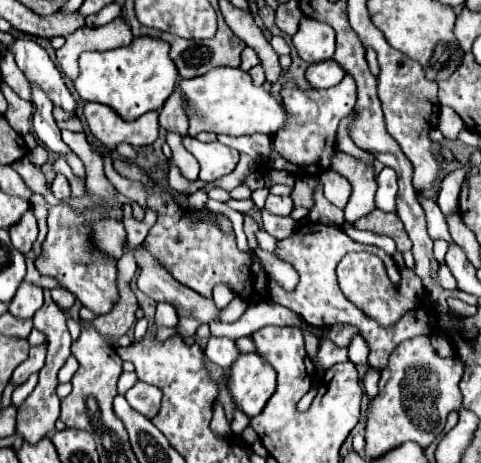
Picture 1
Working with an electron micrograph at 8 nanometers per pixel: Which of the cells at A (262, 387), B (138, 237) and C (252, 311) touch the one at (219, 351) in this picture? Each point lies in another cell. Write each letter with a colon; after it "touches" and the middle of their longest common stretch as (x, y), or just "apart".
A: touches (233, 362)
B: apart
C: touches (223, 336)

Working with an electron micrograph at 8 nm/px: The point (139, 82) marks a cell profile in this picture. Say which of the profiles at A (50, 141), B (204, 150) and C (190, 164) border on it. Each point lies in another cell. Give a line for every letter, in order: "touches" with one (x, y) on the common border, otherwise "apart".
A: apart
B: apart
C: apart

